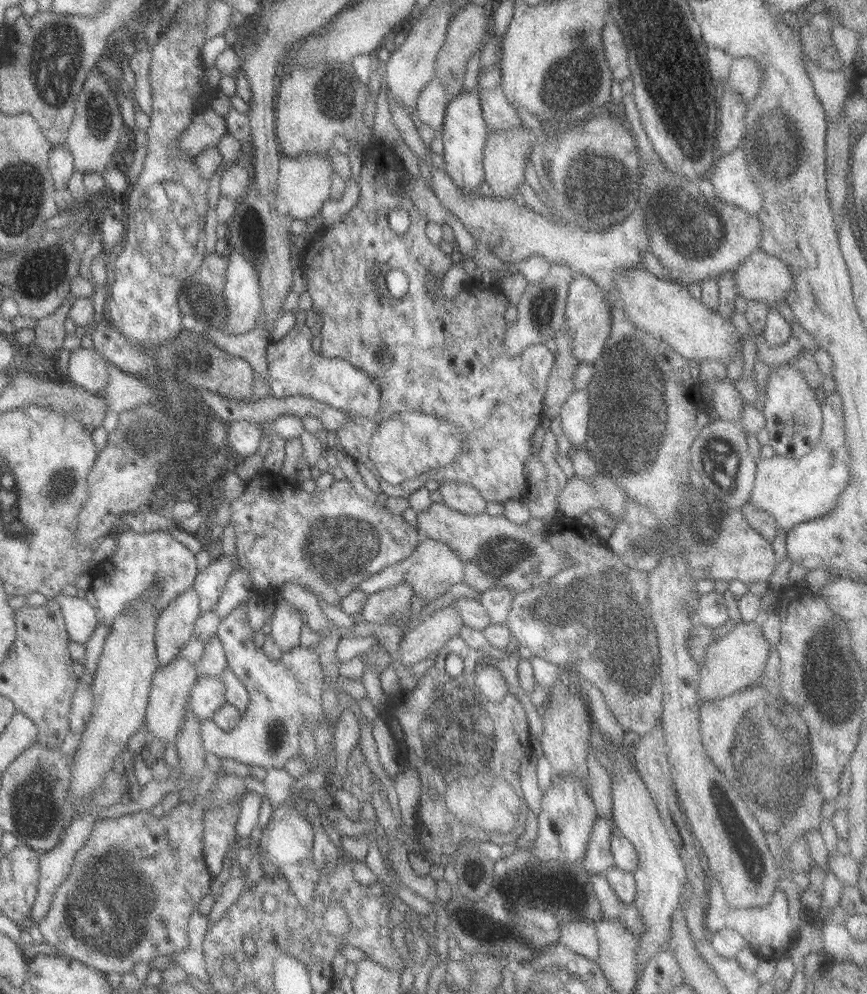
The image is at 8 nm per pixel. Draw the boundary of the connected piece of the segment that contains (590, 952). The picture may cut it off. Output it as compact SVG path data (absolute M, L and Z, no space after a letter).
M565 922L556 941L570 952L595 962L598 954L598 942L593 922Z

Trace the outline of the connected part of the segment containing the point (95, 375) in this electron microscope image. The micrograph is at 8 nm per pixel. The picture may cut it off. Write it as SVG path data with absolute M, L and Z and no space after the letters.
M79 347L69 353L67 374L67 382L71 385L97 393L105 384L106 361L94 348Z

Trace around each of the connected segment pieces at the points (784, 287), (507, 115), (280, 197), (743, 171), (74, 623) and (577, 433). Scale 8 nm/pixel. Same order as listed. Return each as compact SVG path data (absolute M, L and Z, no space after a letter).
M755 249L732 272L737 302L773 304L784 302L785 293L791 288L791 273L775 256L767 256Z
M478 82L474 88L481 104L481 116L490 132L499 133L501 130L522 128L521 120L516 110L505 101L504 91L496 84L493 88L480 88Z
M331 152L326 156L316 153L301 154L297 158L279 155L277 182L274 192L274 209L277 214L285 215L290 220L305 220L320 212L323 202L328 199L332 165Z
M735 147L713 162L704 180L705 186L710 189L715 202L735 206L749 216L756 216L762 200L751 172L745 153Z
M61 593L55 595L53 600L59 603L68 640L84 646L98 624L95 608L85 599L64 596Z
M588 387L571 392L558 412L563 437L573 448L582 448L587 440L589 422Z

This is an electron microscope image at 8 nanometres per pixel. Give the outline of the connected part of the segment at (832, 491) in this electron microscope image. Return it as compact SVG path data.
M834 392L820 393L820 415L822 429L819 439L807 454L797 459L773 455L771 458L755 460L754 484L748 503L753 509L769 514L775 521L777 529L781 529L785 533L796 525L827 516L827 512L833 512L832 506L835 504L837 496L843 492L845 484L849 484L849 451L845 447L844 420L840 398Z

